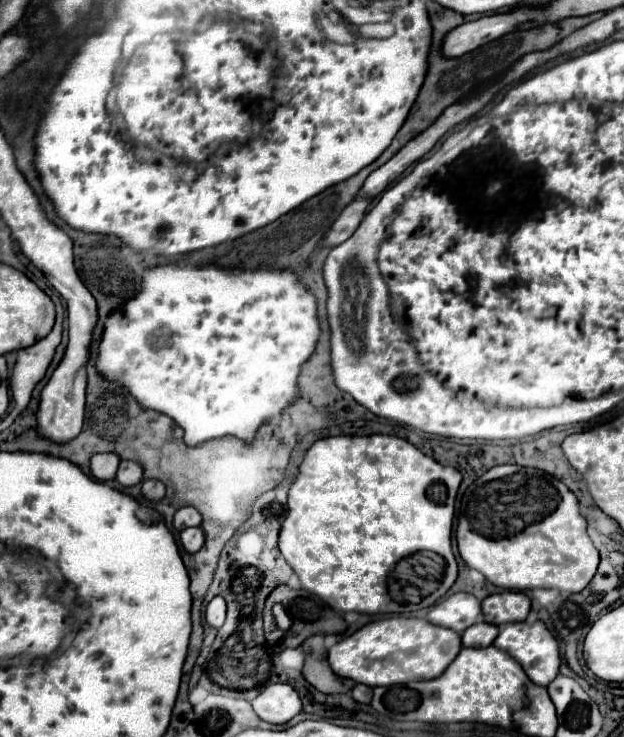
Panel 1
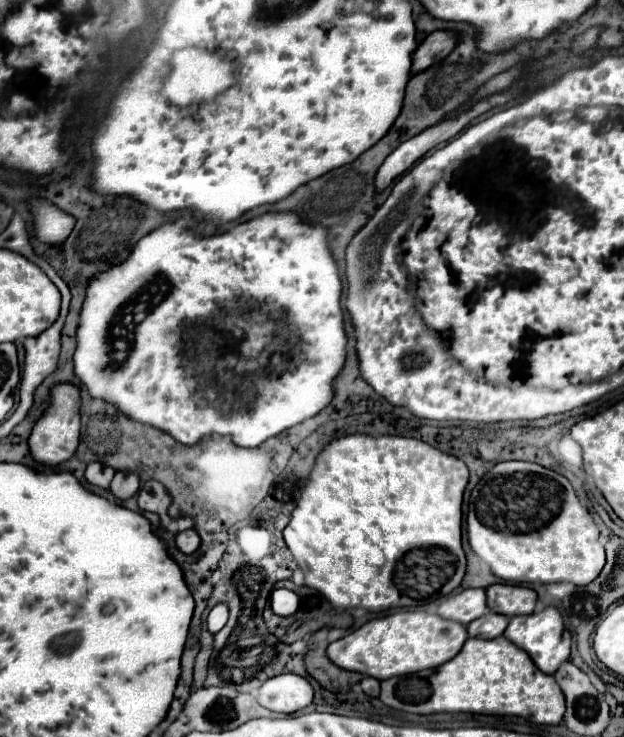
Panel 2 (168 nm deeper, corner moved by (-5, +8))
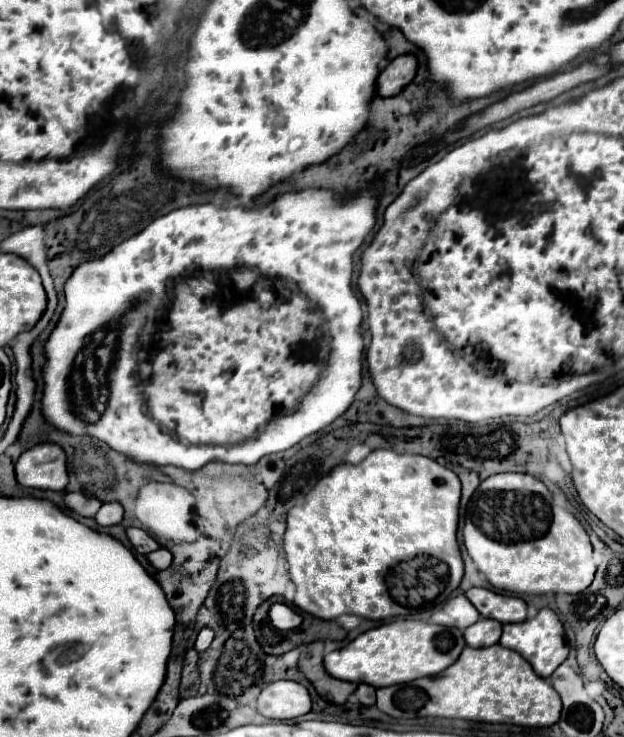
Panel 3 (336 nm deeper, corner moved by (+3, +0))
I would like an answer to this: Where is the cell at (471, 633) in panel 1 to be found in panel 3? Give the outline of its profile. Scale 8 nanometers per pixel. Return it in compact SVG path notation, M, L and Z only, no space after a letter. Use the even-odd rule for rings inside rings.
M480 618L476 624L464 630L466 644L472 648L482 648L482 646L492 646L500 640L502 636L502 624L494 622L490 618Z

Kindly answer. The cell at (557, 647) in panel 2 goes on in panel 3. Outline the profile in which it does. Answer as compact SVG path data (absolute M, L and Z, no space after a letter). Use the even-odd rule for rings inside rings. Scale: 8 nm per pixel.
M542 608L536 614L536 618L532 618L532 620L524 620L518 624L504 624L500 644L504 648L512 648L512 650L520 652L532 664L534 672L544 678L548 678L568 658L568 652L570 652L570 646L566 644L564 626L562 626L560 618L556 616L556 612L550 608Z

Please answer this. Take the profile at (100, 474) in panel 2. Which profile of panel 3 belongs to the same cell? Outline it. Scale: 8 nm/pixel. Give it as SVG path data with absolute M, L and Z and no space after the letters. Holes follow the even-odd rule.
M66 492L64 494L64 504L66 504L66 508L70 508L72 512L76 512L84 518L94 518L98 508L102 506L96 498L86 498L80 492Z

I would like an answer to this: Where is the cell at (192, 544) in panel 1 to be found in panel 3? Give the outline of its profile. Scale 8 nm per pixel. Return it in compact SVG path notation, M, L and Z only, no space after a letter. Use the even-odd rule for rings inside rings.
M158 548L158 550L150 552L146 558L156 570L166 570L170 566L170 562L172 562L172 554L166 548Z

